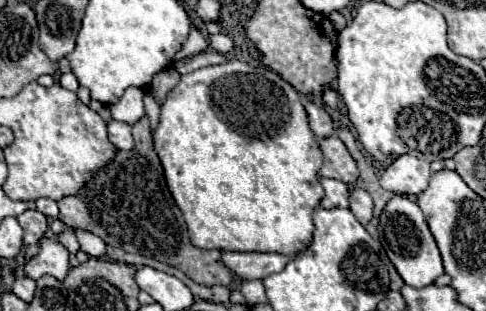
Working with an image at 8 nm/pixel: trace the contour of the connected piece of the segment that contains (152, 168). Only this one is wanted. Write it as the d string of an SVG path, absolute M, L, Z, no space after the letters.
M141 117L133 125L133 139L135 149L117 151L115 159L101 167L93 179L77 191L77 195L59 201L59 219L67 227L87 229L99 235L107 245L125 249L129 253L143 253L169 263L171 267L181 269L195 283L229 287L235 275L223 265L221 251L197 249L187 237L183 215L165 183L147 117Z

